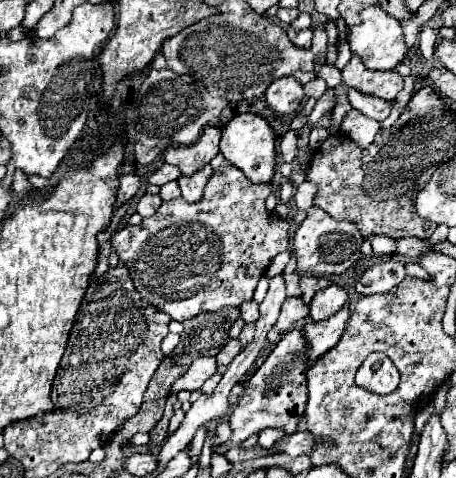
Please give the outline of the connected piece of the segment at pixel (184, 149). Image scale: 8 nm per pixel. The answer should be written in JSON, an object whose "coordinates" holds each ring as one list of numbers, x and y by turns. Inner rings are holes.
{"coordinates":[[207,126,195,144,169,146,163,158,167,164,177,166,185,176,191,176,219,154,219,140,221,140,221,128]]}

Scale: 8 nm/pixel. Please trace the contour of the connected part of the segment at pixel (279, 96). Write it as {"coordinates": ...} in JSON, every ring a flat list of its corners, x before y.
{"coordinates":[[293,76,277,78,275,82,271,82,271,86,265,92,267,102,279,114,293,114,293,112,297,112,303,96,305,96,303,86]]}

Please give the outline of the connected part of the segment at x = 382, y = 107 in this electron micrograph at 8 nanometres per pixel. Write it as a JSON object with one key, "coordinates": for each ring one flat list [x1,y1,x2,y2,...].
{"coordinates":[[349,88,347,98,349,98,349,104,351,104,355,110,363,112,365,116,369,116,369,118,373,118,373,120,377,120,377,122,383,122,383,120,389,116,391,102,387,102,387,100,381,100,381,98,377,98,377,96,361,94,361,92,353,90,353,88]]}

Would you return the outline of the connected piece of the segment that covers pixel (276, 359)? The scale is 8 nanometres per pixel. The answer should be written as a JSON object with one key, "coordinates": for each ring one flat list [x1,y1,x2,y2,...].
{"coordinates":[[299,328,291,330,281,338,281,342,273,348,273,352,267,356,267,360,255,370,255,374,247,382,245,396,235,406,229,426,233,430,231,438,219,448,221,454,227,450,239,446,243,440,247,440,253,432,263,428,277,428,285,430,287,434,293,434,305,414,307,404,307,342,303,338,303,332]]}

